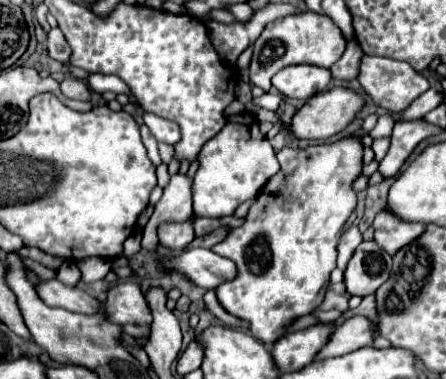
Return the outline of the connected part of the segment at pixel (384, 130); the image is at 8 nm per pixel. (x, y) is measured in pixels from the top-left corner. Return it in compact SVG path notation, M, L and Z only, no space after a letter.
M385 113L385 115L381 115L381 117L379 117L377 125L373 127L373 131L371 131L369 135L371 135L373 139L379 139L379 137L389 137L389 135L391 135L391 131L393 131L393 125L395 125L393 117L391 117L389 113Z

